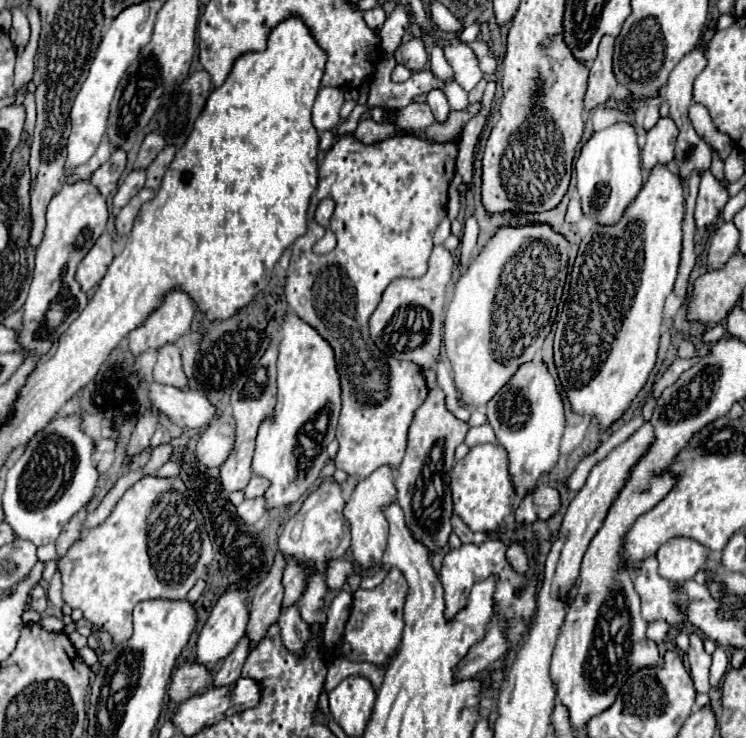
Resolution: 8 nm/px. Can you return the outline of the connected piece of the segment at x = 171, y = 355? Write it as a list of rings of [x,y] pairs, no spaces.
[[[176,343],[164,345],[164,349],[158,351],[158,361],[154,367],[154,379],[162,385],[172,385],[176,389],[188,387],[188,377],[182,369],[180,347]]]

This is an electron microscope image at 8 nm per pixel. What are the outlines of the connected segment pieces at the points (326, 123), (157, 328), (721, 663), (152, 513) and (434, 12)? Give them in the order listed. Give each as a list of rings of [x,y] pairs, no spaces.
[[[322,87],[312,107],[312,123],[318,131],[332,131],[340,123],[344,91],[340,87]]]
[[[176,289],[176,293],[168,293],[160,303],[160,309],[150,313],[148,321],[128,335],[132,353],[140,355],[148,347],[160,349],[164,343],[182,337],[190,329],[194,311],[196,305],[192,305],[192,297],[188,297],[188,293],[180,293],[180,289]]]
[[[718,647],[716,651],[714,651],[714,661],[712,661],[712,673],[710,673],[710,685],[712,685],[712,689],[718,689],[718,683],[720,683],[720,679],[724,677],[724,673],[728,671],[728,655],[726,655],[726,651],[722,649],[722,647]]]
[[[146,475],[136,481],[116,503],[112,515],[98,527],[80,537],[62,557],[56,567],[62,577],[62,595],[70,607],[84,611],[94,627],[104,627],[112,633],[114,643],[122,643],[132,635],[132,609],[146,599],[184,599],[196,579],[204,577],[212,561],[212,541],[204,529],[202,513],[190,499],[184,481],[170,477]]]
[[[432,1],[428,5],[428,13],[430,13],[430,21],[434,23],[434,27],[442,33],[460,33],[462,31],[462,23],[458,21],[458,17],[454,17],[442,3]]]

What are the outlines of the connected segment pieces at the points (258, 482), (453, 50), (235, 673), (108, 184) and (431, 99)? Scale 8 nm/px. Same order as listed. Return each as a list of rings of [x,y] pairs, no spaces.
[[[252,477],[248,487],[244,489],[244,495],[248,499],[254,499],[254,497],[262,497],[266,491],[268,491],[268,481],[264,481],[264,477]]]
[[[458,45],[458,47],[446,47],[444,55],[448,59],[448,63],[454,69],[456,81],[462,89],[470,91],[480,79],[482,79],[482,71],[478,67],[478,61],[474,57],[474,53],[466,47],[466,45]]]
[[[244,637],[244,639],[240,639],[240,645],[236,645],[236,649],[222,661],[220,669],[214,675],[214,687],[236,681],[240,677],[240,669],[244,667],[244,661],[246,661],[248,653],[250,653],[248,637]]]
[[[114,149],[110,159],[92,173],[90,181],[98,187],[98,191],[104,197],[108,197],[110,193],[116,191],[118,179],[124,173],[124,167],[126,167],[126,153],[124,153],[124,149]]]
[[[432,89],[428,95],[426,95],[426,103],[430,105],[432,113],[436,115],[438,121],[444,121],[448,117],[448,111],[450,111],[450,105],[448,105],[448,99],[444,95],[442,89]]]

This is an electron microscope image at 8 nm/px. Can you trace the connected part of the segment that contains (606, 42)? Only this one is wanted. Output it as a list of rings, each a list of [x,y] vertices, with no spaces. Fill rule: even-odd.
[[[602,37],[600,47],[598,47],[598,57],[590,63],[588,91],[584,97],[586,109],[592,109],[600,103],[606,103],[608,97],[616,89],[616,77],[612,71],[612,51],[614,51],[614,39]]]

